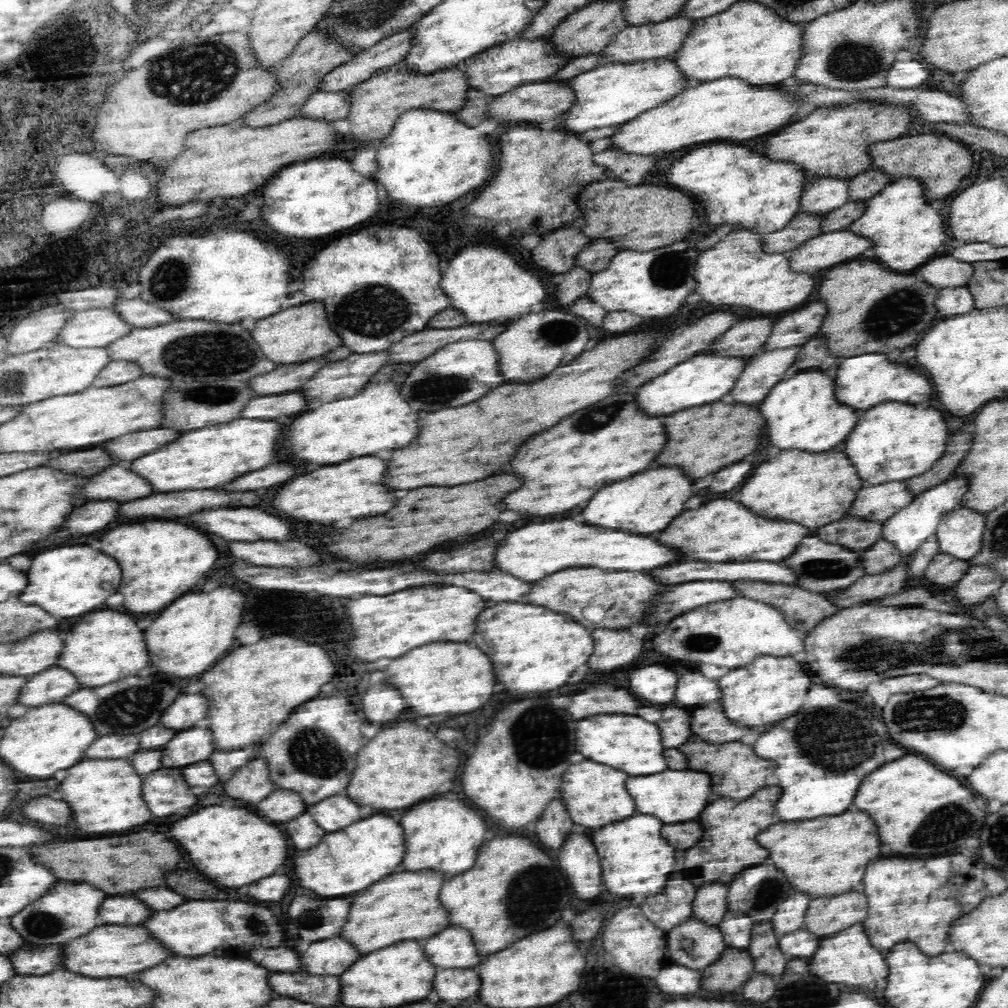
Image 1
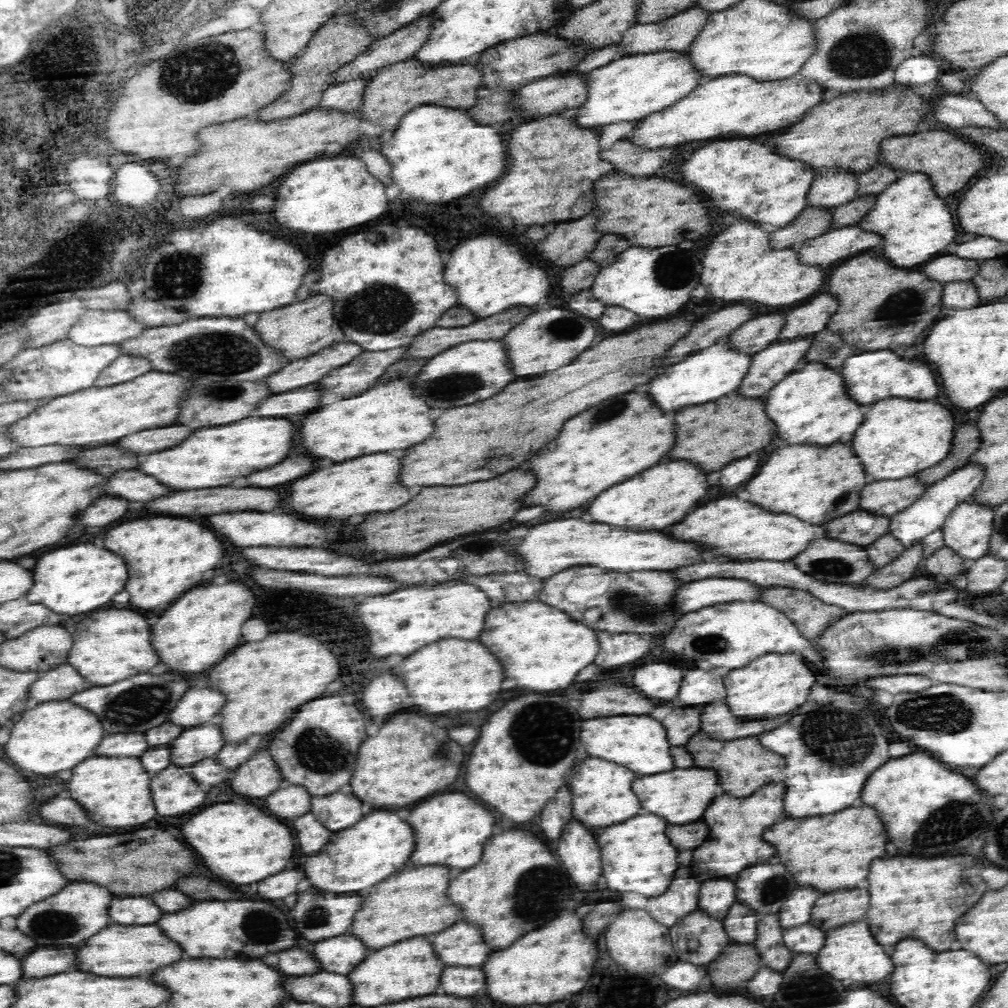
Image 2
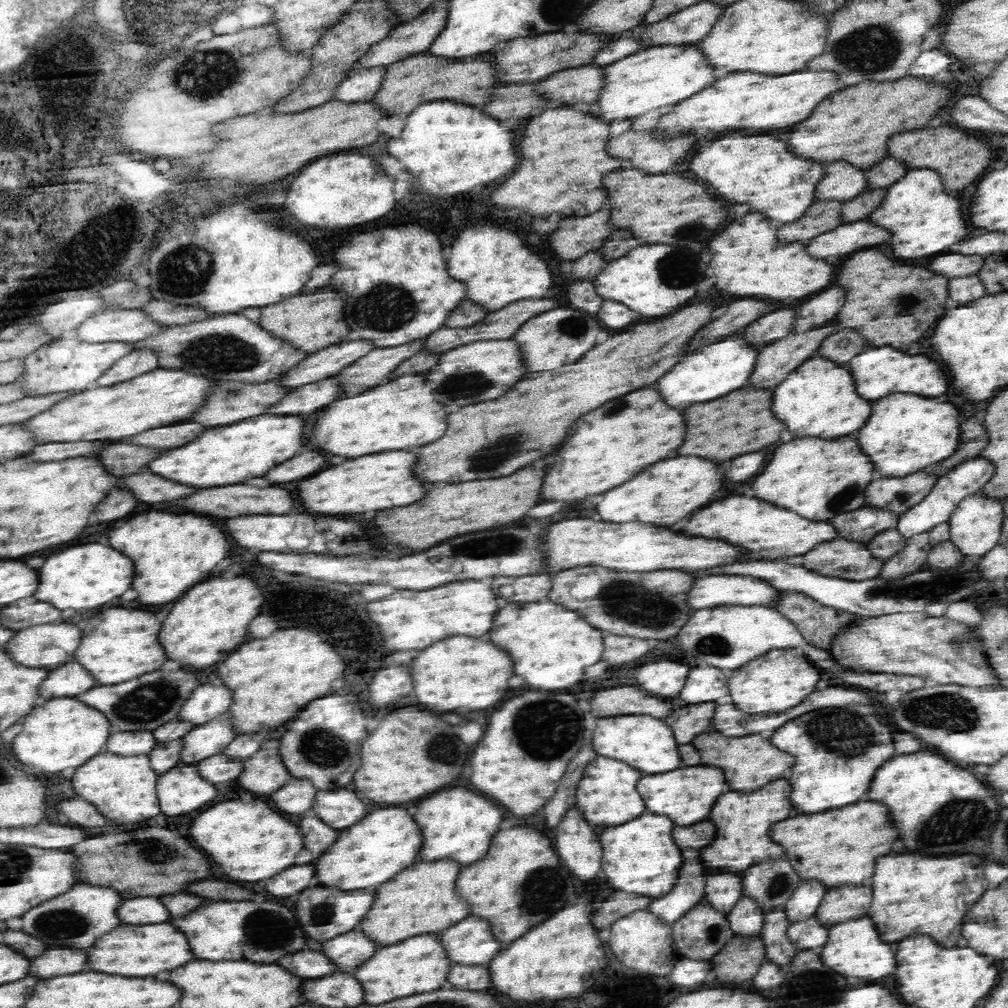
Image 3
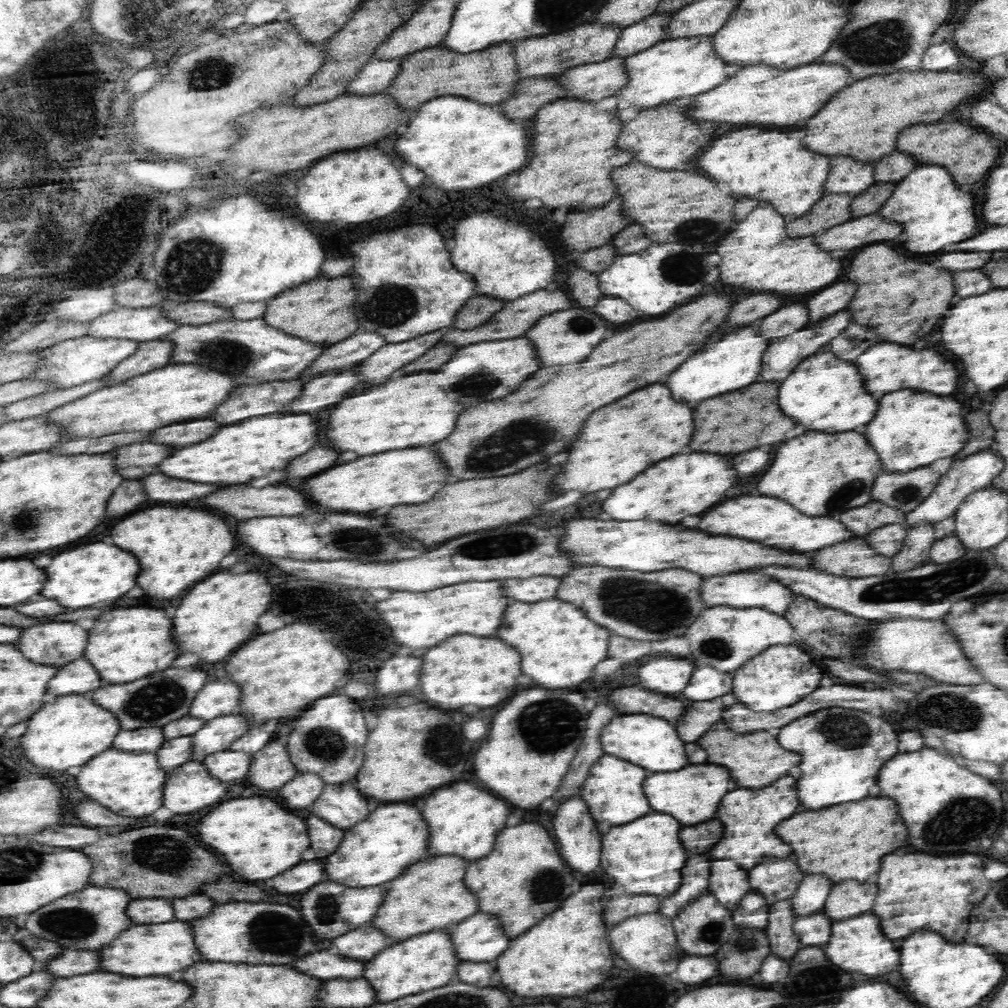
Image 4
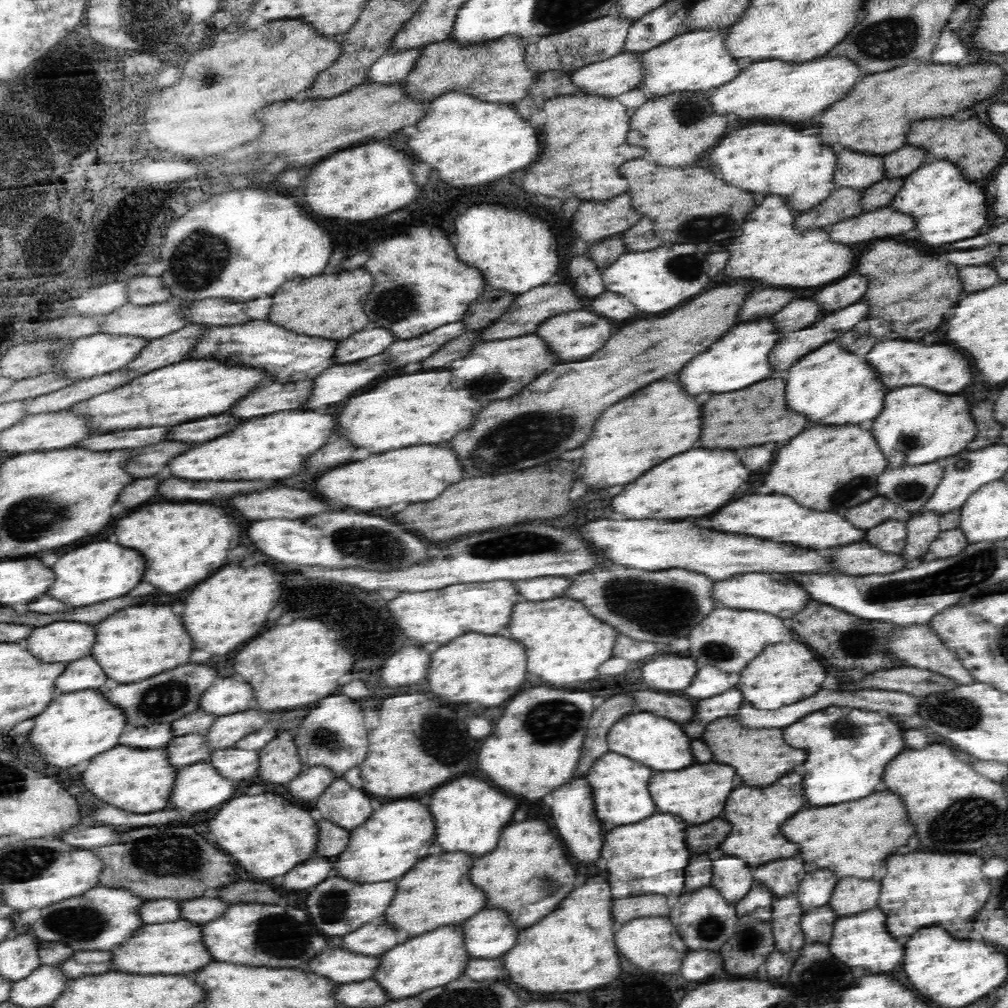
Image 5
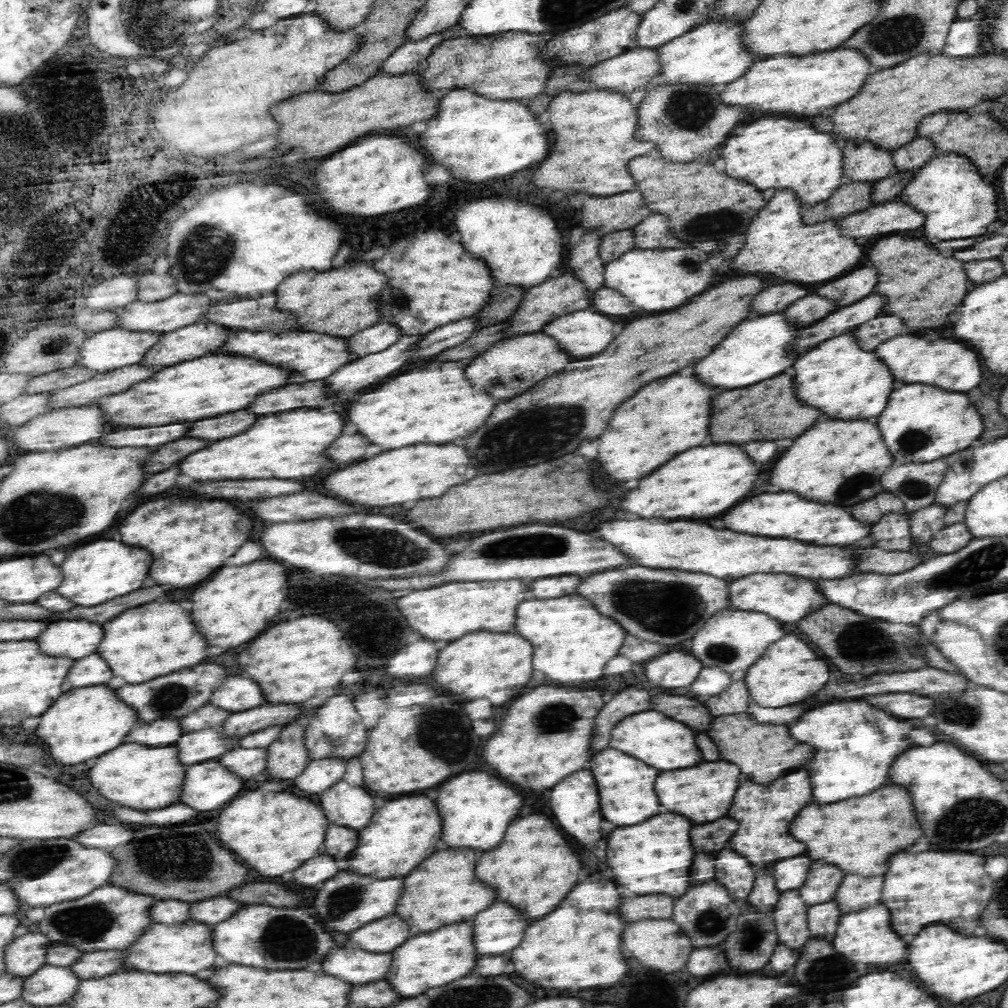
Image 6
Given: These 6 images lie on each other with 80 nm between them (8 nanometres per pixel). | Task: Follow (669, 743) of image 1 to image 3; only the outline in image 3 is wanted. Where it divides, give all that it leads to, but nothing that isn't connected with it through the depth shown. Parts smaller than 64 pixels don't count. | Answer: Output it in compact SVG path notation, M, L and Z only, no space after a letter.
M702 702L690 704L676 710L672 716L666 718L666 724L672 728L678 744L692 742L698 734L706 732L710 726L710 714L714 714L716 702Z

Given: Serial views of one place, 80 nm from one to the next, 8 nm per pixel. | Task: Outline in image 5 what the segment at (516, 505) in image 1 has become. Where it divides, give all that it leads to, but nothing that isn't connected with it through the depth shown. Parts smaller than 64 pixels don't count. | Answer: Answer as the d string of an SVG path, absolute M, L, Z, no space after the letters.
M658 380L610 406L598 418L592 436L584 444L586 454L582 458L582 466L586 476L582 482L594 488L628 484L646 470L654 468L658 462L690 450L698 442L698 434L702 434L702 428L698 428L700 410L702 406L696 398L682 394L682 390L678 390L678 382L674 380Z

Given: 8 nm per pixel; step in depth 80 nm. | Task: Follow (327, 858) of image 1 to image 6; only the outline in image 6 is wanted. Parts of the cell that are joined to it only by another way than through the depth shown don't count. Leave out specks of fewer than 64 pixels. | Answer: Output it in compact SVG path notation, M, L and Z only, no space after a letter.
M402 796L398 800L386 802L370 820L366 828L360 830L360 840L354 856L350 858L350 870L358 874L370 874L378 880L406 876L418 862L424 862L436 852L436 844L442 838L442 822L438 822L438 810L434 810L434 800L426 796Z

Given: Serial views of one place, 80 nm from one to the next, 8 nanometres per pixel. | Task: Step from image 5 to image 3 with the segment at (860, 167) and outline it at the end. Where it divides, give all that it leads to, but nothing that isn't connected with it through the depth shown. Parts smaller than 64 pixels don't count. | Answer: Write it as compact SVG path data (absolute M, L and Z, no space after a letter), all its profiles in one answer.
M832 162L824 165L823 170L822 181L814 191L814 200L844 203L856 198L868 188L866 170L860 170L848 162Z

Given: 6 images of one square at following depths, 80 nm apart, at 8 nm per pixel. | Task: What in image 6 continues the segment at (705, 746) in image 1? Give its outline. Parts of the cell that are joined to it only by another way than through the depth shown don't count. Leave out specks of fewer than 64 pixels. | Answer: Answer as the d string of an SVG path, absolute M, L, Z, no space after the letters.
M746 712L714 718L708 736L722 750L720 756L740 766L742 774L748 774L756 784L770 784L792 768L804 766L810 760L810 746L798 746L798 742L790 738L788 726L754 726L754 722L746 718Z

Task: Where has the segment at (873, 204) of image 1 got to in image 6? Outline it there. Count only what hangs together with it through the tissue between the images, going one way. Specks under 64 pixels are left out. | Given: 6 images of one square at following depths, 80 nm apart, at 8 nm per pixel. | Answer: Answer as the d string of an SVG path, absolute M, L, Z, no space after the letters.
M937 153L917 170L911 182L900 192L898 202L914 208L926 220L926 238L958 240L983 236L988 226L1000 220L998 190L993 180L980 176L970 160L955 154Z

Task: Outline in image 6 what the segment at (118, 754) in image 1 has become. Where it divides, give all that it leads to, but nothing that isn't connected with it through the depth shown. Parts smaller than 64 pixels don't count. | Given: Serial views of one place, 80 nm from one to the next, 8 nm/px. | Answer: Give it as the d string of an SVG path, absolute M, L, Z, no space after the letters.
M158 718L158 722L150 722L146 726L136 726L126 736L126 740L146 744L146 746L168 746L174 745L174 742L182 735L180 720L166 722L166 718Z

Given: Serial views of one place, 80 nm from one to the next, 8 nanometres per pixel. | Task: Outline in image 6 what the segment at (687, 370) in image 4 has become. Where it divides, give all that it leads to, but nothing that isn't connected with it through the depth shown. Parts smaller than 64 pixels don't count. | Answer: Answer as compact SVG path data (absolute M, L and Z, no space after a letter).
M782 312L744 320L722 340L722 344L718 344L712 350L710 356L706 356L696 364L696 376L700 376L706 384L724 390L744 388L760 380L772 378L793 366L799 357L792 351L792 342L798 332L799 329L792 322L788 322Z

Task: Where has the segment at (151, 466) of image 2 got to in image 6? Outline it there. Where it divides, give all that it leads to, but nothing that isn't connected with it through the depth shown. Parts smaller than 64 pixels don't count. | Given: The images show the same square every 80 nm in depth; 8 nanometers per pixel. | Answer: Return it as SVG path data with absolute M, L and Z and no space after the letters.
M290 410L284 414L274 414L274 416L264 416L260 418L252 428L248 428L242 434L236 434L232 438L218 440L210 444L204 450L198 450L184 458L180 462L180 472L194 478L194 480L252 480L252 478L302 478L302 476L312 476L318 474L320 468L328 462L326 458L326 448L332 444L344 428L346 422L342 422L342 416L338 412L318 412L318 410Z

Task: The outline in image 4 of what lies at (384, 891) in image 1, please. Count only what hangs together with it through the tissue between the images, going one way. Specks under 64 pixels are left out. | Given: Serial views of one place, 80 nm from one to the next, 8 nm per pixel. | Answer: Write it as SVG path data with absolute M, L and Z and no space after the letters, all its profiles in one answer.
M450 856L416 862L404 874L390 882L388 896L384 898L372 924L388 934L392 942L400 942L410 936L462 922L462 918L474 914L474 898L470 898L470 894L462 890L462 874L466 872L466 866L468 864L462 862L462 858Z

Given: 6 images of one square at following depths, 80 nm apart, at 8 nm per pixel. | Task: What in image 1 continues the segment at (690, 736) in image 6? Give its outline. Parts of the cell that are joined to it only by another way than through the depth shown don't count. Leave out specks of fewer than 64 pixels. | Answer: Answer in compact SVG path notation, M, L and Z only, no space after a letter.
M598 714L592 718L584 718L576 724L576 736L578 736L576 748L580 754L584 754L594 762L624 770L630 776L648 776L668 768L658 726L646 722L640 716Z

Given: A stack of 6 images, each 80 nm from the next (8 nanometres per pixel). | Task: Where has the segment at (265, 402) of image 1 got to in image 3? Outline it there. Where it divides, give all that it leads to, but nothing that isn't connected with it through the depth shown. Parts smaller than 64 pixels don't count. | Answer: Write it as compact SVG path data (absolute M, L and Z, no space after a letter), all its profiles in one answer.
M332 377L308 383L306 386L299 386L296 390L291 390L288 396L284 396L268 412L278 414L278 416L314 414L316 410L334 402L338 394L338 386L340 386L340 381Z

